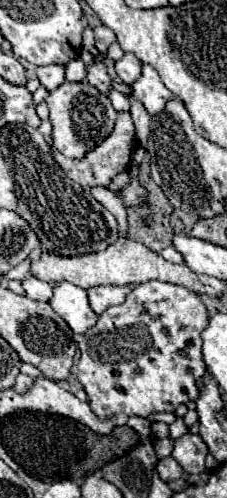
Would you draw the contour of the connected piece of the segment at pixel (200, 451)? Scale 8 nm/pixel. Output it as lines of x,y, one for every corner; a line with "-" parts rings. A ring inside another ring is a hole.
186,431
182,437
174,439
172,457
182,465
186,473
204,473
206,455
208,455
208,445
198,433

